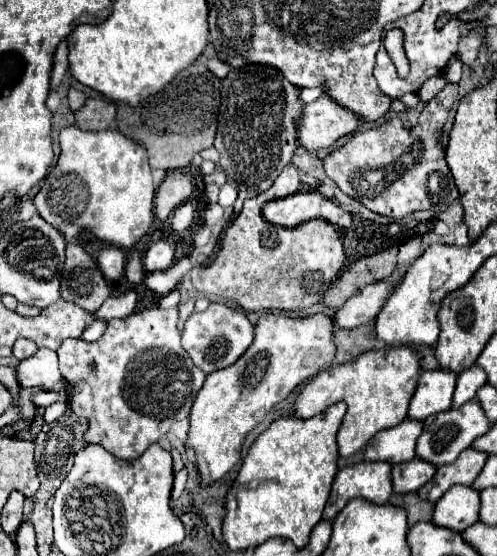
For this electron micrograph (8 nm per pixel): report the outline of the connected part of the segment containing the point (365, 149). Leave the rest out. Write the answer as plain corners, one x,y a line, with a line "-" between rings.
448,83
426,103
416,127
404,131
400,121
390,119
376,129
356,133
324,159
328,177
334,179
346,195
386,217
404,219
420,209
444,211
458,199
458,189
446,165
444,147
438,145
438,137
456,99
458,85

